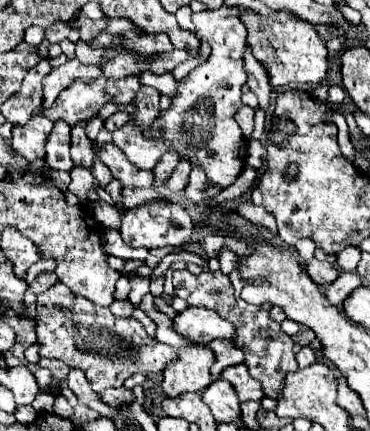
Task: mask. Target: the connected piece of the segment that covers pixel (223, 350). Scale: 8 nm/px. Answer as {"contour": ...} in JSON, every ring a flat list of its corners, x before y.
{"contour":[[213,340,209,344,215,352,215,364,211,368,211,376,213,378,219,378,219,374,227,368,227,366,235,366,235,364,241,364,243,362,243,356,241,356,241,350,233,346,233,340]]}

